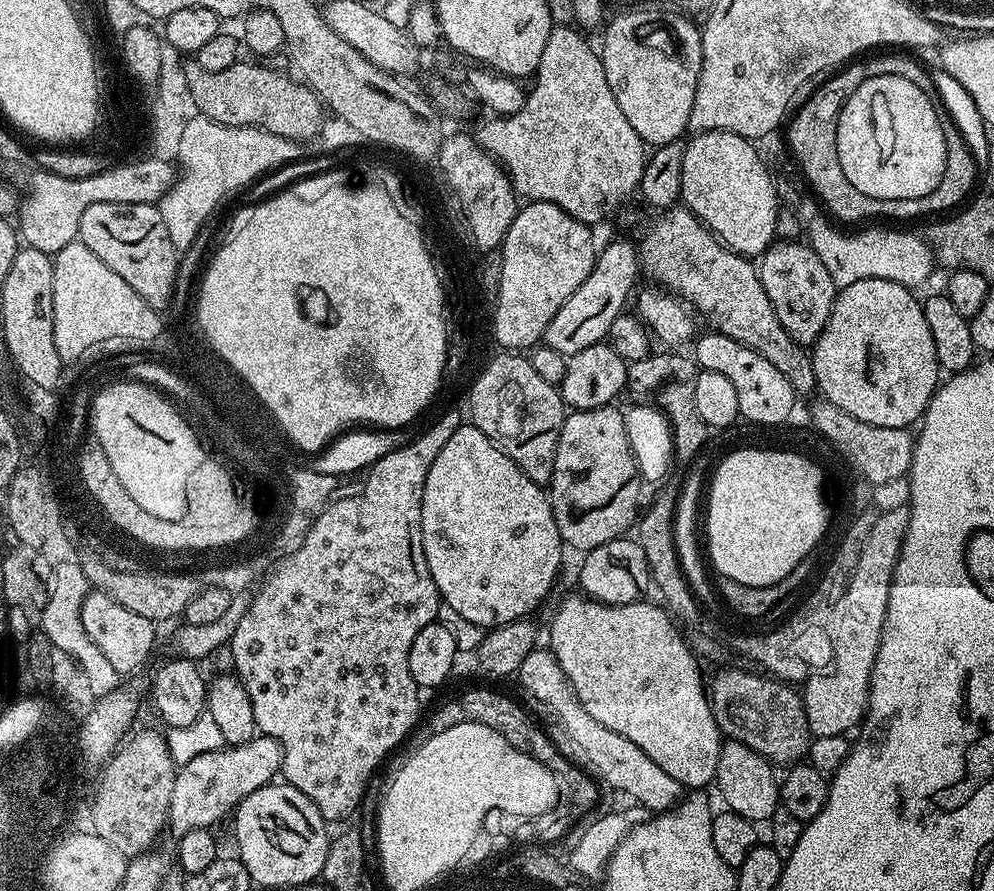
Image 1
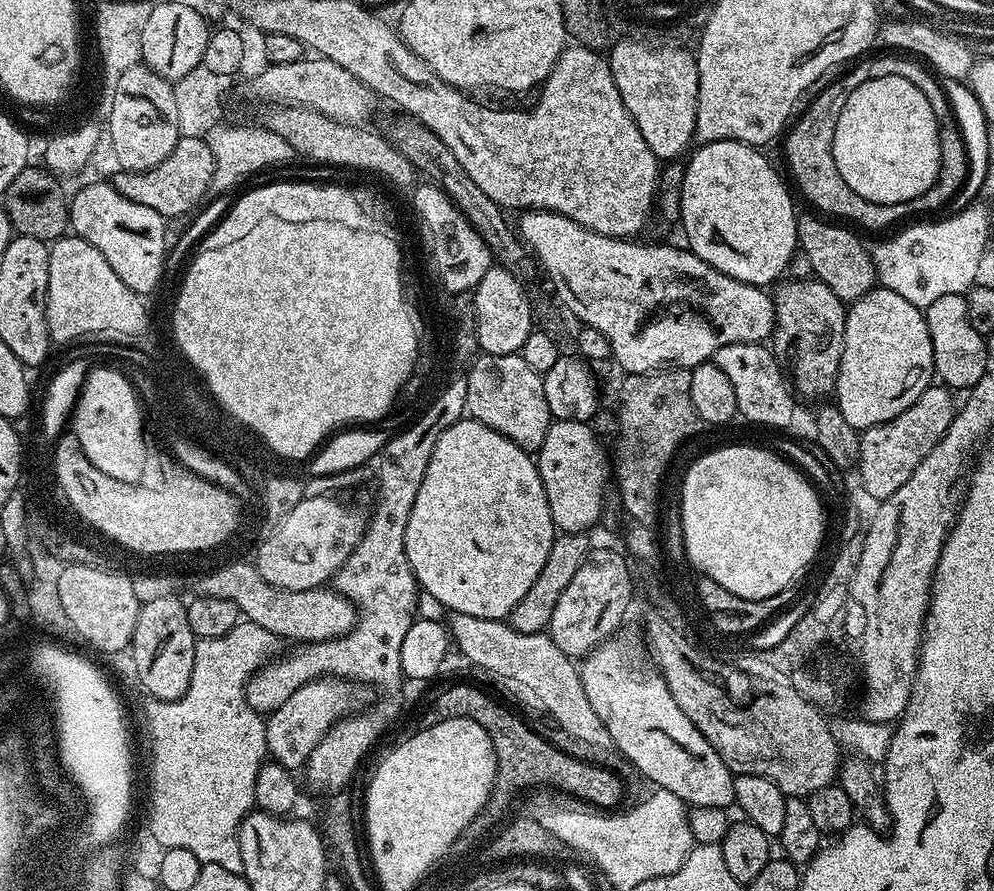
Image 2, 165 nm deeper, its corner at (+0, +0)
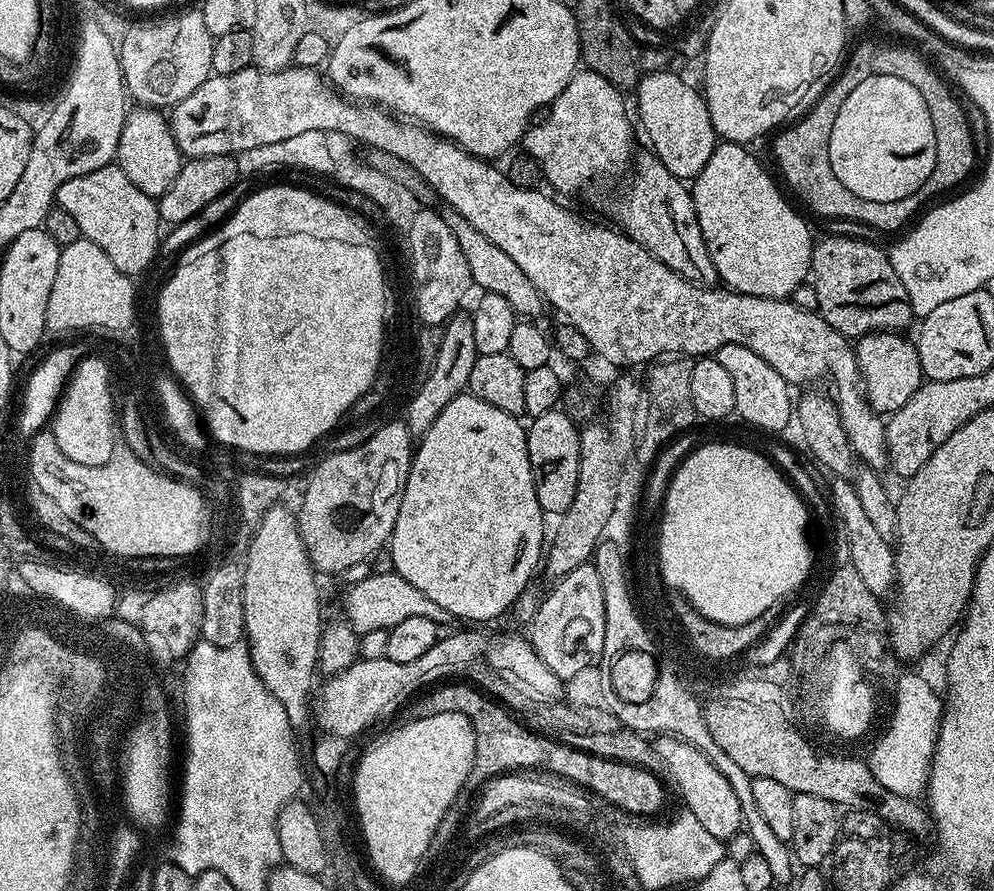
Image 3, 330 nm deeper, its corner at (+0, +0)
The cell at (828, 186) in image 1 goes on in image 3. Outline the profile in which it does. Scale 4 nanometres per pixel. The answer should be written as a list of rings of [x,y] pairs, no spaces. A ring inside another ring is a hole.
[[[860,44],[853,52],[851,49],[836,79],[816,99],[815,104],[807,109],[808,113],[797,124],[789,123],[783,130],[775,133],[777,136],[772,144],[772,152],[776,155],[776,164],[780,167],[785,182],[788,183],[787,191],[793,197],[796,195],[810,211],[817,212],[828,220],[853,220],[854,223],[865,224],[876,232],[897,231],[896,233],[899,233],[925,205],[937,199],[935,196],[939,192],[951,193],[959,189],[961,187],[959,184],[971,174],[972,167],[976,164],[978,145],[976,137],[972,134],[965,105],[960,105],[961,97],[949,87],[941,73],[940,76],[912,48],[895,48],[892,44],[872,44],[867,48],[866,45]],[[876,73],[902,78],[902,82],[910,82],[910,86],[914,86],[914,90],[922,94],[922,98],[926,101],[926,110],[930,110],[930,122],[934,122],[934,146],[936,147],[934,170],[930,178],[922,182],[922,186],[916,193],[898,202],[870,202],[858,198],[858,194],[846,190],[846,186],[838,182],[830,166],[830,134],[834,130],[834,118],[838,118],[838,110],[842,110],[842,102],[846,102],[846,97],[861,82],[866,82],[866,78]]]

